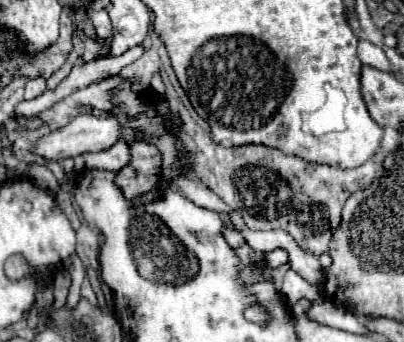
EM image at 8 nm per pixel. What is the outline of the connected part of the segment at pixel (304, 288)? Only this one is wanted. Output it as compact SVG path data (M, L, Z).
M286 271L284 281L282 281L282 295L284 299L294 305L300 297L306 297L310 301L322 301L322 293L318 285L310 285L308 281L304 281L296 271Z

